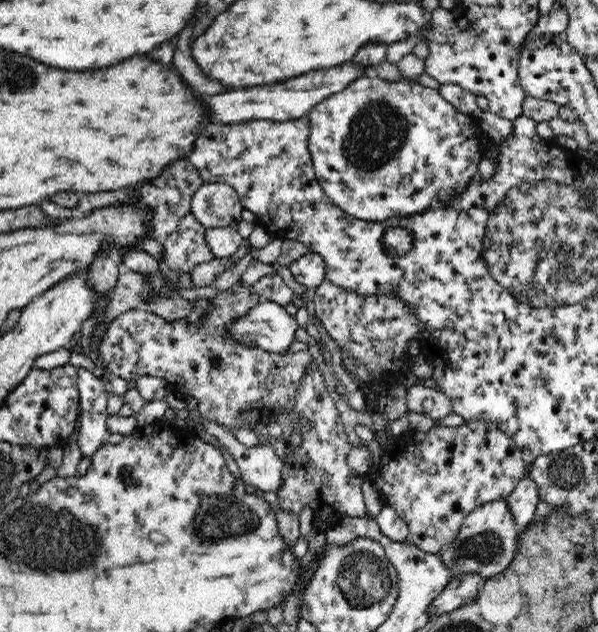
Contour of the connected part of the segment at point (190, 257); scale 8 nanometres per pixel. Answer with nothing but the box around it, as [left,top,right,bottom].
[141,213,214,304]

